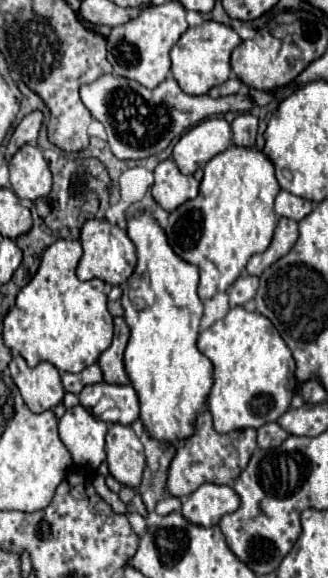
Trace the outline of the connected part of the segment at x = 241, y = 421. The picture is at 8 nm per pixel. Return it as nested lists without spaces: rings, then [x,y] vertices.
[[[232,307],[224,319],[216,321],[200,335],[198,349],[214,365],[214,387],[208,397],[208,409],[218,433],[246,427],[258,429],[288,411],[298,387],[294,375],[296,363],[276,327],[262,313]]]

